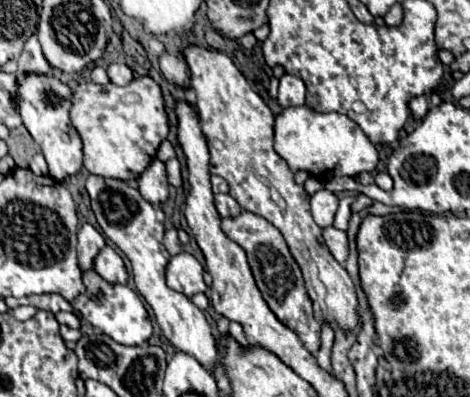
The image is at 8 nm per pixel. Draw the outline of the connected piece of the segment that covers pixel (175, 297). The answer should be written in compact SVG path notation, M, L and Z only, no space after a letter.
M99 175L87 177L87 191L91 195L91 209L101 225L103 233L129 257L133 267L133 279L137 291L151 305L163 335L171 341L177 351L183 351L197 359L203 369L215 369L217 365L217 341L213 327L185 295L169 289L165 285L165 267L169 263L169 253L163 247L163 223L165 215L159 207L147 203L137 189L127 187L119 179L107 179Z

